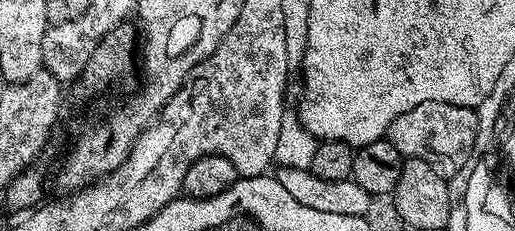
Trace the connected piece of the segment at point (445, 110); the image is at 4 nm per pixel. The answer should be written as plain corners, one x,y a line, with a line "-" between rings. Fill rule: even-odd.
423,102
391,122
387,139
401,156
427,162
442,176
450,178
474,159
476,134
477,114
474,109
447,102

